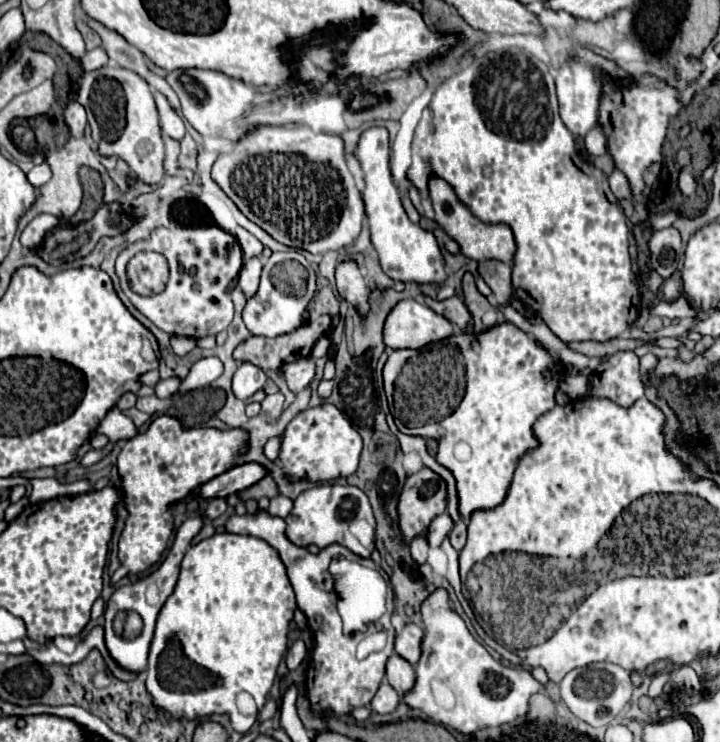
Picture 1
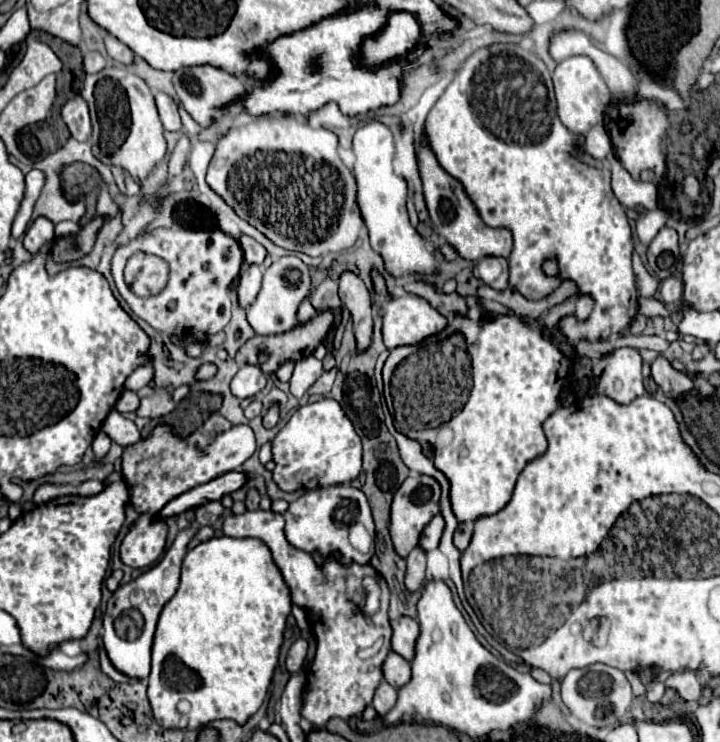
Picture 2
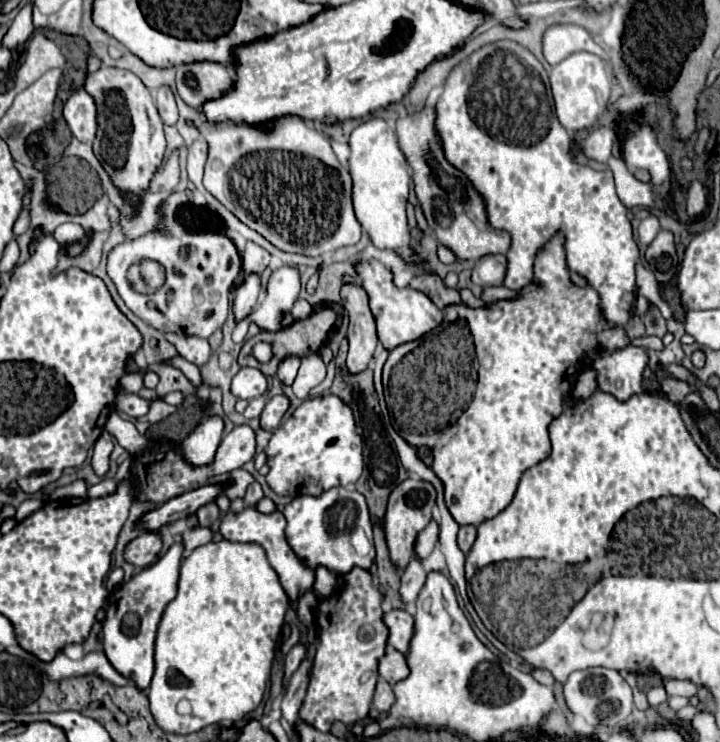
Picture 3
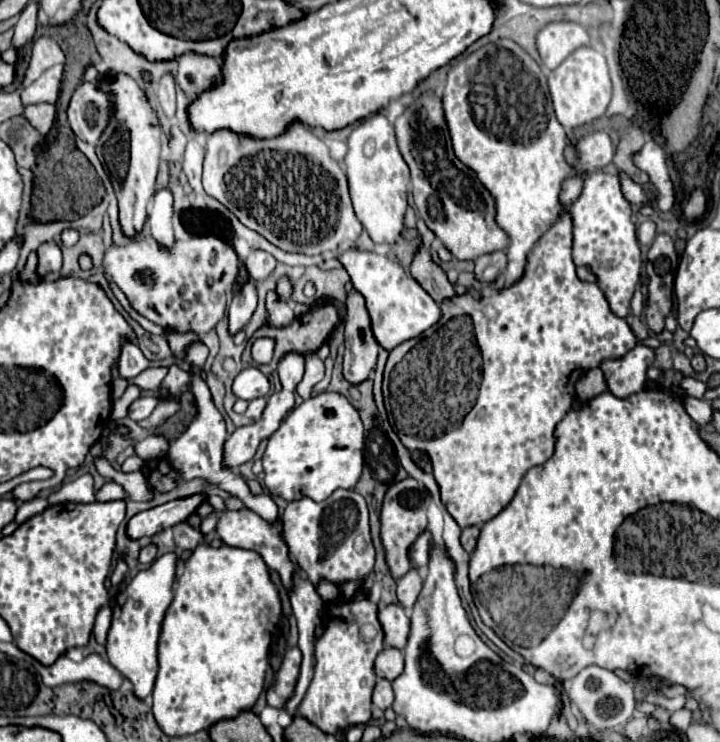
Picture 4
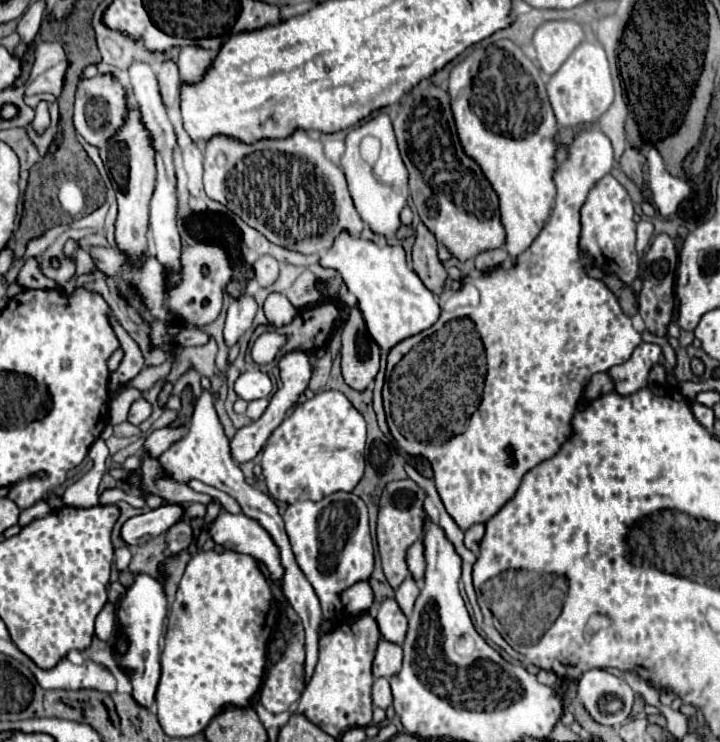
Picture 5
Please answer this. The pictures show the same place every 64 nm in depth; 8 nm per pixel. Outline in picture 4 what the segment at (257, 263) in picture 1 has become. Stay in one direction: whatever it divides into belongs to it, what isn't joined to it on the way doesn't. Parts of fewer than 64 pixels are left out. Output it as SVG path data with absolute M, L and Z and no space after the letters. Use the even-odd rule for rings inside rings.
M248 282L244 288L234 296L230 308L228 308L228 332L234 336L236 332L244 330L256 310L256 290L254 284Z

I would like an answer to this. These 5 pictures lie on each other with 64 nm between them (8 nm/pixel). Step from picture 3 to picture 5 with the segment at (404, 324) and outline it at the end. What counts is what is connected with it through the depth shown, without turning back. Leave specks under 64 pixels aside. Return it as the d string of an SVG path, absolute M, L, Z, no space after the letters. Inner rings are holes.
M340 232L332 248L320 256L320 264L324 268L334 268L342 276L348 292L356 296L370 336L384 352L388 352L400 340L430 328L440 316L436 296L408 266L402 246L380 246L372 240L352 236L350 232Z

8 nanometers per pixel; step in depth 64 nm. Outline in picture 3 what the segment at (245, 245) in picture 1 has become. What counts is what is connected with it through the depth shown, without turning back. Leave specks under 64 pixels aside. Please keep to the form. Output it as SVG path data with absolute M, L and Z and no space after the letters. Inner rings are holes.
M248 242L248 244L246 244L246 250L244 250L244 254L242 254L244 272L246 272L246 274L252 274L252 272L262 274L262 272L268 268L268 264L270 264L270 254L268 254L264 248L256 246L254 242Z

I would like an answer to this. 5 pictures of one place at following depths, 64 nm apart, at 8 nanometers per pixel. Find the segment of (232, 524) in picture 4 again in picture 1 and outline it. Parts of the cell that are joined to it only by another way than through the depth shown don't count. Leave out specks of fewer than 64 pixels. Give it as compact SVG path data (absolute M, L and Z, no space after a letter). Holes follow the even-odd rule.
M258 510L256 514L244 514L244 516L234 514L226 520L224 528L230 534L248 534L248 536L266 540L280 554L282 564L286 566L290 584L296 594L296 604L306 614L308 624L312 624L314 640L316 640L316 648L314 648L312 662L310 662L310 676L308 676L308 684L306 684L310 710L316 716L322 716L324 712L344 716L344 714L352 714L354 708L368 706L384 678L384 664L386 664L388 656L392 654L392 638L388 638L388 644L380 652L370 654L364 660L360 660L356 656L360 640L368 638L368 634L366 632L344 634L342 618L338 614L338 596L334 592L336 580L328 570L332 560L338 560L338 558L358 560L358 558L340 544L332 544L332 546L320 550L320 554L310 554L306 548L294 546L284 534L284 530L286 530L284 518L270 516L264 510Z

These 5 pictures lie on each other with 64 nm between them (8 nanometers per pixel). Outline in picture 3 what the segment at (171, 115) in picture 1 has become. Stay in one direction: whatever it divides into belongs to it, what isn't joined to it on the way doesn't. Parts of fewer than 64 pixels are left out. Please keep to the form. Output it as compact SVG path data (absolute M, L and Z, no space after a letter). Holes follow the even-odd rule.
M162 86L162 88L158 90L156 102L158 102L158 112L160 112L162 120L164 120L166 124L176 124L176 120L178 120L178 108L176 108L174 92L172 92L170 86Z

